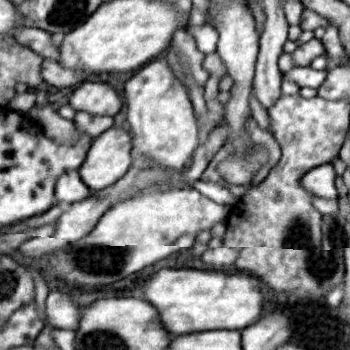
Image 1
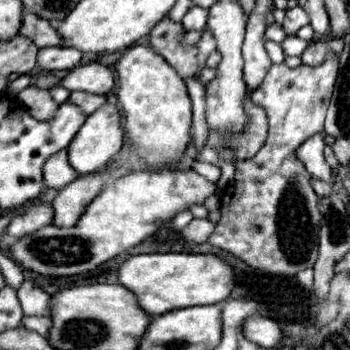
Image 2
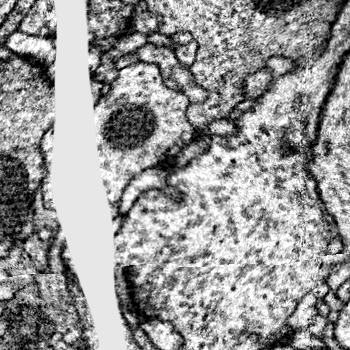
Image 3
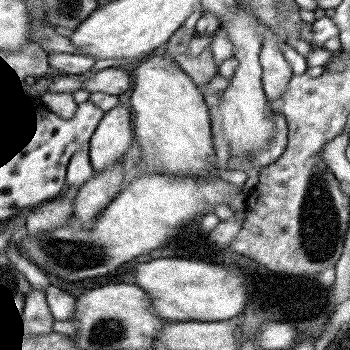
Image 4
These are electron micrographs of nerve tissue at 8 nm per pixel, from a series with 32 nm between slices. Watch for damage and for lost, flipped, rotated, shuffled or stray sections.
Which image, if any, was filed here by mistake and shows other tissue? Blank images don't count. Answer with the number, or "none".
3

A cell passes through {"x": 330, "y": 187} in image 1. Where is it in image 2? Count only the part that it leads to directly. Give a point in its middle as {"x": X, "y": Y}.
{"x": 312, "y": 154}

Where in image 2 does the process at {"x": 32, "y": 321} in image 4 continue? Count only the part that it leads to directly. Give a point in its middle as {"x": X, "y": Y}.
{"x": 5, "y": 312}

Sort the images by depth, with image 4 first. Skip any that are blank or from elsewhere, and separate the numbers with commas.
4, 2, 1

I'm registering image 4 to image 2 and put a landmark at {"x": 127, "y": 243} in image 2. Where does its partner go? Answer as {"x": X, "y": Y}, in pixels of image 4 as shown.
{"x": 150, "y": 246}

